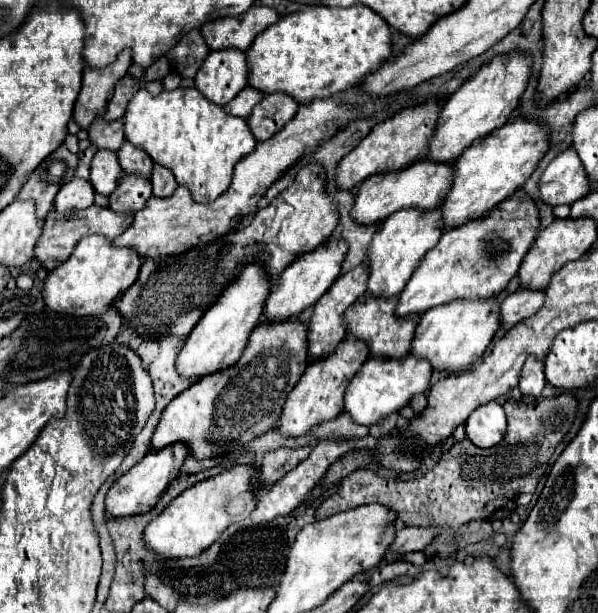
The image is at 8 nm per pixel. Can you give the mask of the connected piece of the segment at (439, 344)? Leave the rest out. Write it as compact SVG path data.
M492 297L490 301L452 301L452 305L430 309L416 327L410 353L430 361L434 369L448 369L454 373L468 369L498 333L498 305L500 297Z

